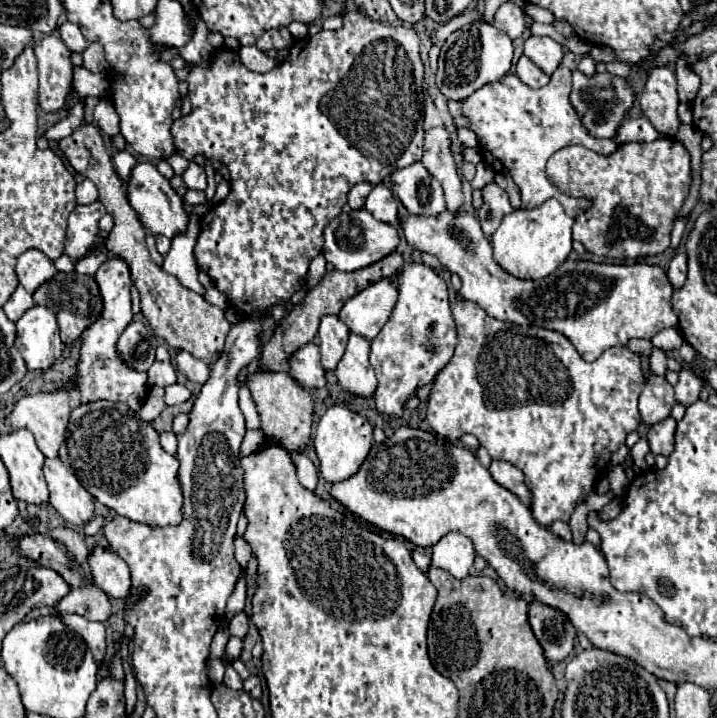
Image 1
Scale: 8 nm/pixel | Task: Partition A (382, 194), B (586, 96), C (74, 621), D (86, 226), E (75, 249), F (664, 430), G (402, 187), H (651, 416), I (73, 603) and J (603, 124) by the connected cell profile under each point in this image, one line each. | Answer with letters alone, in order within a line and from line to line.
A
B J
C
D E
F
G
H
I

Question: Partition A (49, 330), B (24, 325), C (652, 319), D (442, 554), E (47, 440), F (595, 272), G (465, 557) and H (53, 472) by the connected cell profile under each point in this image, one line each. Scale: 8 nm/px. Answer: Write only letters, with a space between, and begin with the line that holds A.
A B
C F
D G
E
H

